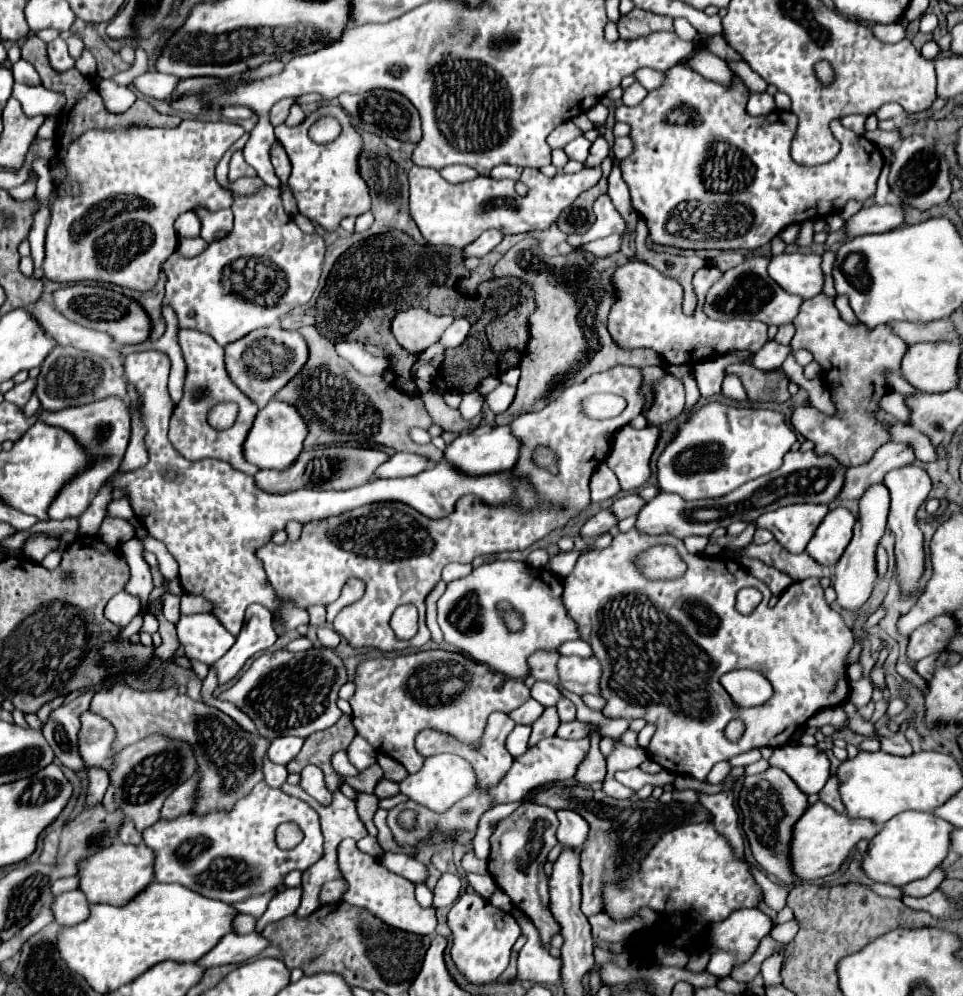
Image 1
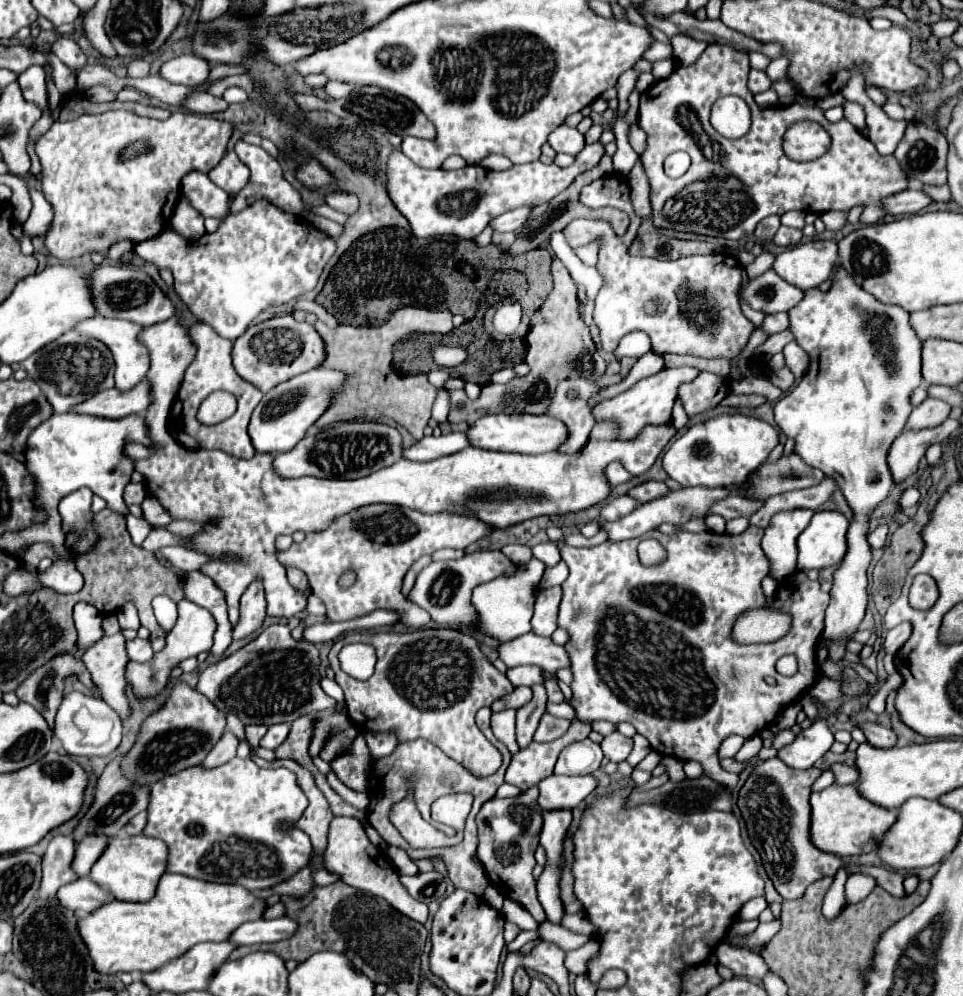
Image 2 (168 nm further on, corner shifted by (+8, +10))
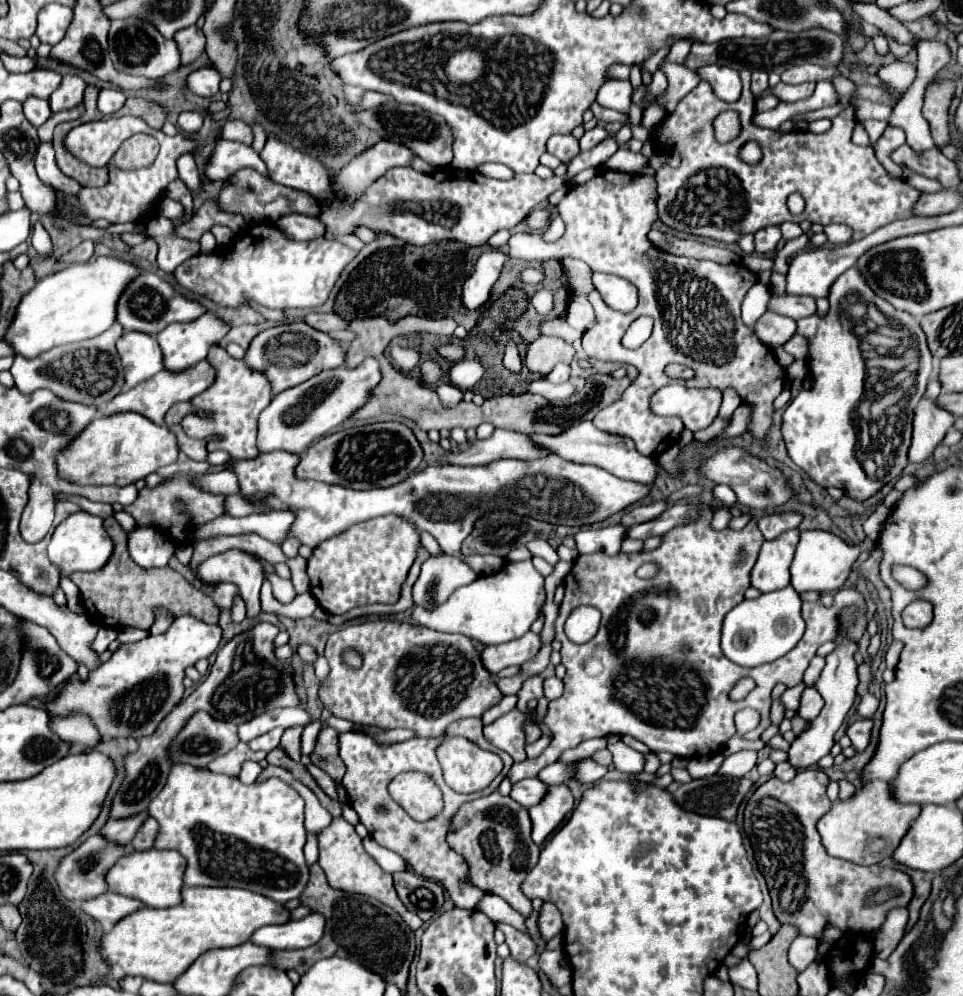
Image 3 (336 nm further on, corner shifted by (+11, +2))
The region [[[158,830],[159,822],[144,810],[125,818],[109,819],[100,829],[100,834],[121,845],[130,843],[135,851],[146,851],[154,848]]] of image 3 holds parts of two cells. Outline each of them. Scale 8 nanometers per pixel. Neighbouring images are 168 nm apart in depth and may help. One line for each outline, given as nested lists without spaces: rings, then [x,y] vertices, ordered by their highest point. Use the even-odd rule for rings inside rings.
[[[144,810],[139,814],[126,815],[125,818],[109,819],[100,829],[100,834],[121,845],[131,843],[147,817],[150,817],[149,811]]]
[[[147,817],[145,823],[139,828],[131,846],[135,851],[146,851],[154,848],[155,840],[158,838],[159,822],[153,817]]]

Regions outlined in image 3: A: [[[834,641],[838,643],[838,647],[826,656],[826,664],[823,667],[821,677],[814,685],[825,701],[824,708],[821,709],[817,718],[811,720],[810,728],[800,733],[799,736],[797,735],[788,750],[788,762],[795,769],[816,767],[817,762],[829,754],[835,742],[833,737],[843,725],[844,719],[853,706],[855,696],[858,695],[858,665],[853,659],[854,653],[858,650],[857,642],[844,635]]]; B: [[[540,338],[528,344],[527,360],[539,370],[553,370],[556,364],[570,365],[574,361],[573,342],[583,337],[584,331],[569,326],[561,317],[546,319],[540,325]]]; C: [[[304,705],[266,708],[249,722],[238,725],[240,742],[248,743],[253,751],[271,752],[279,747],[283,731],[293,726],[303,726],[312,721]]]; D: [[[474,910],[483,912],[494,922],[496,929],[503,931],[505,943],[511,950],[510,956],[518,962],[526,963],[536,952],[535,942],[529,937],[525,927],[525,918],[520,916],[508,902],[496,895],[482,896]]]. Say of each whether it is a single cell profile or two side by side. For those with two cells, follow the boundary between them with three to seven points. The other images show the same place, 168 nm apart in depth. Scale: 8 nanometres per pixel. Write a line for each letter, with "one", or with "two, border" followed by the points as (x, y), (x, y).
A: one
B: two, border (541, 335), (552, 334), (572, 344)
C: two, border (283, 730), (281, 728), (269, 729), (248, 743)
D: two, border (496, 925), (499, 923), (512, 925), (526, 932)

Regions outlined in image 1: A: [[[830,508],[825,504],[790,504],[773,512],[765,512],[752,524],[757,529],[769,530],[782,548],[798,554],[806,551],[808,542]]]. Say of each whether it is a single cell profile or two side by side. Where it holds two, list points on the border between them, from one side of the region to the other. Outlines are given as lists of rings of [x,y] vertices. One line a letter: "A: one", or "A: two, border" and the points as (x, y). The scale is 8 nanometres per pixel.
A: one

